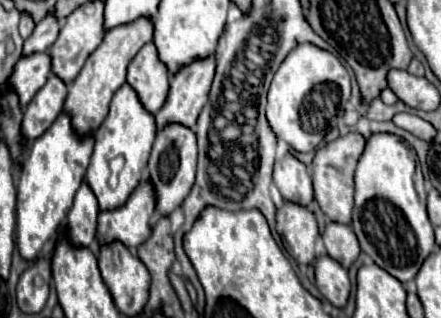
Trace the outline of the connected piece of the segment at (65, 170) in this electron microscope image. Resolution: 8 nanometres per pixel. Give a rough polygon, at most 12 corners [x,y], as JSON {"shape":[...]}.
{"shape":[[60,115],[30,145],[16,247],[34,261],[84,181],[92,135]]}

